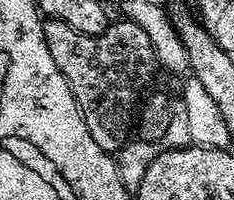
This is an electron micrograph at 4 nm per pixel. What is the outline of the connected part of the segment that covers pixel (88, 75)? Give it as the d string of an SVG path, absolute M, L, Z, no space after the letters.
M45 18L41 27L43 28L43 40L47 40L47 52L51 52L51 60L55 60L55 68L59 68L59 72L63 72L67 80L75 96L75 104L87 124L87 132L91 132L95 144L99 144L103 152L116 155L117 151L122 150L126 142L130 141L135 130L135 119L139 113L143 95L150 89L148 86L153 73L159 70L157 52L151 44L151 36L147 36L143 28L133 26L131 30L133 46L100 46L102 43L98 39L87 36L83 32L75 32L75 28L71 28L71 24L67 24L64 20Z

